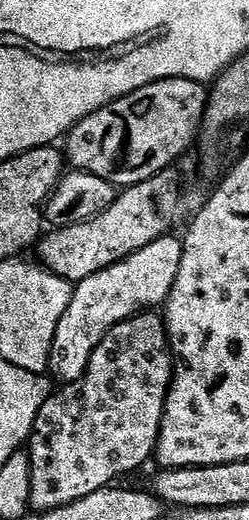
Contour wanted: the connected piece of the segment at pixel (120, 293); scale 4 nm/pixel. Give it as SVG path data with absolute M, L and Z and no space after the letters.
M165 236L154 240L154 244L146 244L146 248L123 258L118 264L75 283L70 304L66 312L62 312L58 329L54 331L54 344L50 344L48 374L60 384L78 380L86 372L94 348L102 344L110 328L138 313L163 307L174 288L174 280L178 280L178 264L182 264L183 251L184 244L179 237Z

